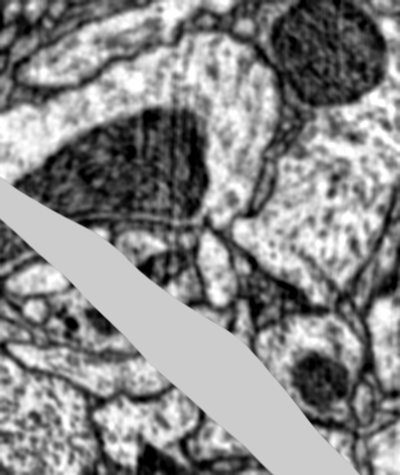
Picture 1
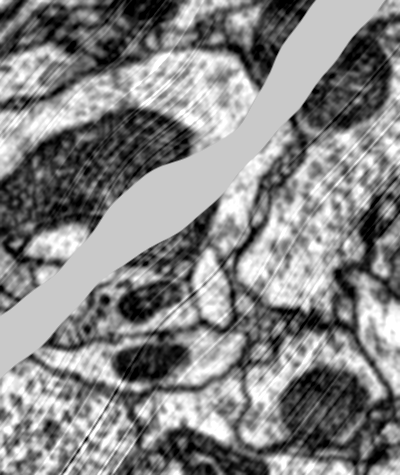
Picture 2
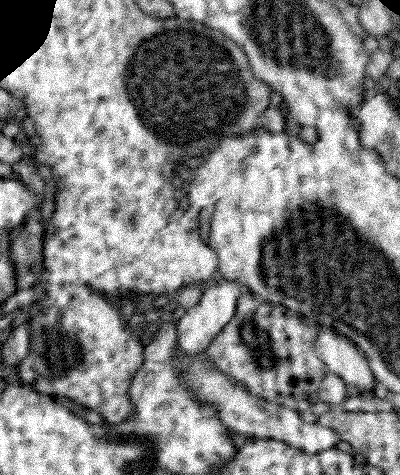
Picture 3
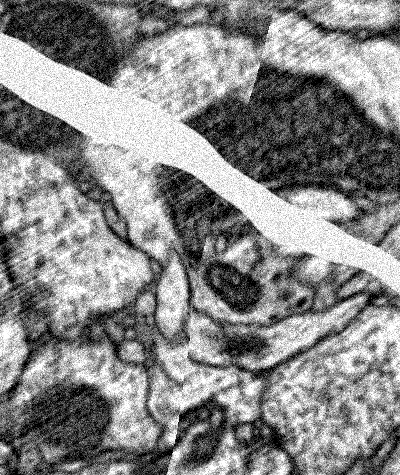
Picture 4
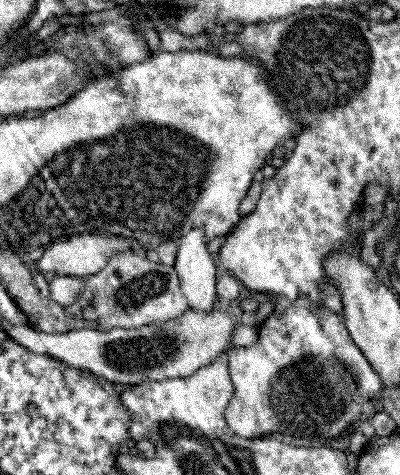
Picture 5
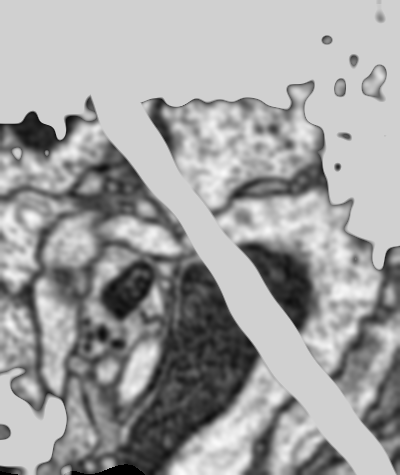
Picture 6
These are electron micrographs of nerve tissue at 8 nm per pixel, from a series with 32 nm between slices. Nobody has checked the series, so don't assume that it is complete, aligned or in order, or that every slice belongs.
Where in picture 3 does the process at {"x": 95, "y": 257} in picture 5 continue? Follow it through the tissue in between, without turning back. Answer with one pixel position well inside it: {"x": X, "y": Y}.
{"x": 346, "y": 361}

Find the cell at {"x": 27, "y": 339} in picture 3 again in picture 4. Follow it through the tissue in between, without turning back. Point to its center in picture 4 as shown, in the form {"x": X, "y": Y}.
{"x": 29, "y": 456}

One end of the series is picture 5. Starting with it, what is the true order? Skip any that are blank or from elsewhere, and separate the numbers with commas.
5, 2, 4, 6, 1, 3

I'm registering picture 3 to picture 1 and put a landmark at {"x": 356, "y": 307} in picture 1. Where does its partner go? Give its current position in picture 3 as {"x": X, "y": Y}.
{"x": 28, "y": 285}

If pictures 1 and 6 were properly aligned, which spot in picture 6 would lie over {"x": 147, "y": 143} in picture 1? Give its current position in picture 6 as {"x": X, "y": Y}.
{"x": 233, "y": 337}

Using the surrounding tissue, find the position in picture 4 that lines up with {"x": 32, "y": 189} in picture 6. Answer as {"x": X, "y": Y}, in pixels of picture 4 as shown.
{"x": 147, "y": 403}

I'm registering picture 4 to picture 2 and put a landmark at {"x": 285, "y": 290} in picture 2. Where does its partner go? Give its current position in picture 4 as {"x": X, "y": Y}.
{"x": 102, "y": 291}

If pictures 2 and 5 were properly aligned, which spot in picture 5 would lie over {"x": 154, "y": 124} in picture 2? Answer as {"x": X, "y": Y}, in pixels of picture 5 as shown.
{"x": 172, "y": 141}

